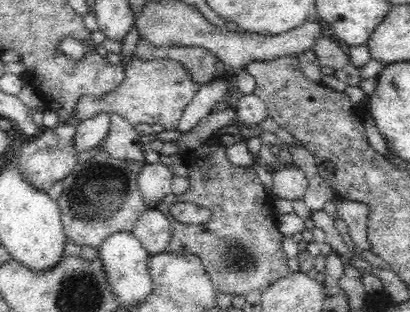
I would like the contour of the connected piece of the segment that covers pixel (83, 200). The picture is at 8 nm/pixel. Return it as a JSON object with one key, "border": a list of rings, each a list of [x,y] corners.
{"border":[[[102,148],[90,160],[80,161],[72,173],[63,178],[63,184],[63,193],[57,200],[63,230],[76,245],[97,249],[110,234],[132,231],[140,216],[150,208],[140,191],[137,175],[127,162],[114,160]]]}

